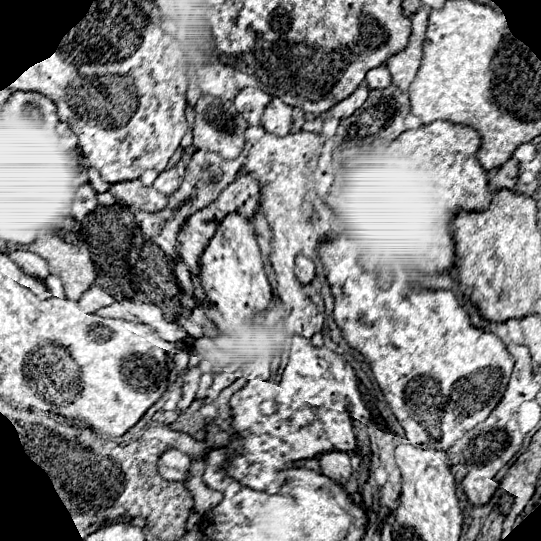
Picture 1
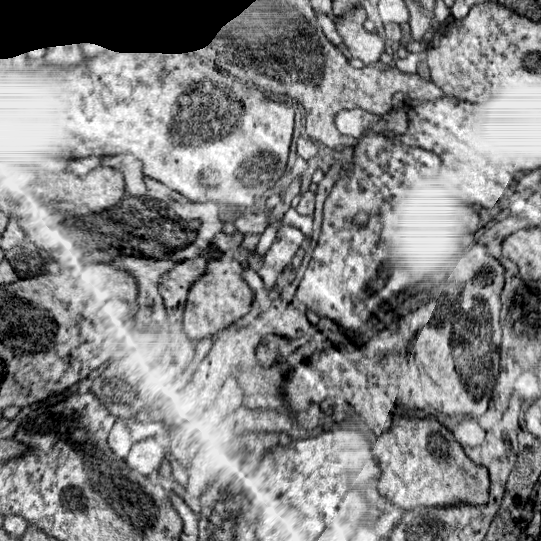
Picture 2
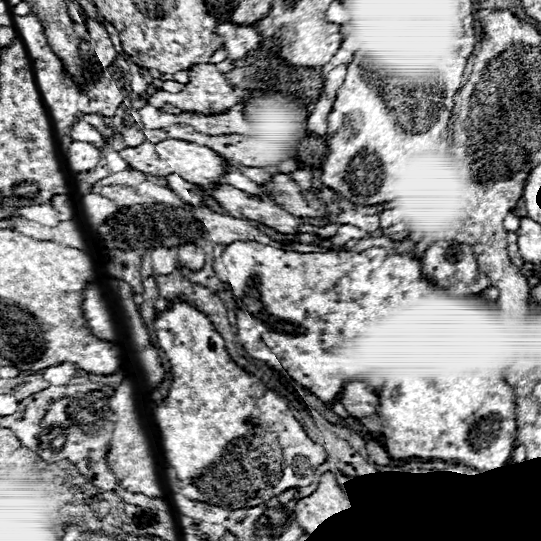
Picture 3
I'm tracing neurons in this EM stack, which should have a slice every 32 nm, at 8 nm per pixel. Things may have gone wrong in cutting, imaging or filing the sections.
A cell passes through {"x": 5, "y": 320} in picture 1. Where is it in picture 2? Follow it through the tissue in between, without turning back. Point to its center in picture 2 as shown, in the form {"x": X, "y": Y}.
{"x": 231, "y": 144}

